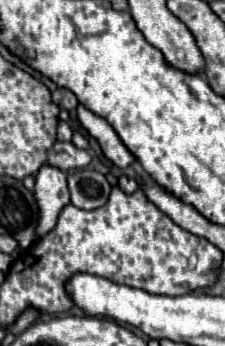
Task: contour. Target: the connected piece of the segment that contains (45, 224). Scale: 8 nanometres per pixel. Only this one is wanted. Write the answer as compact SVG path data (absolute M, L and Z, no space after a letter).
M42 166L36 174L36 186L34 186L34 198L38 204L38 224L36 224L36 236L46 236L58 220L58 214L66 204L70 204L70 192L66 186L66 174L54 166Z

